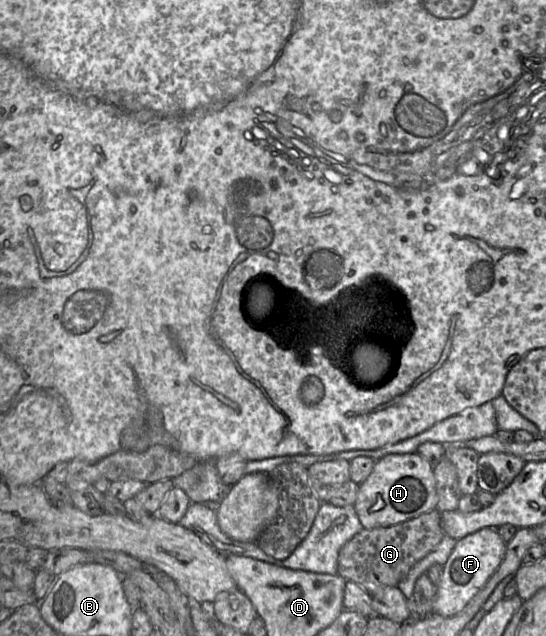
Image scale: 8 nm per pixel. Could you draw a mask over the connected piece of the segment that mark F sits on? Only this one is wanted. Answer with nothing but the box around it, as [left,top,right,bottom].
[431,528,507,617]

